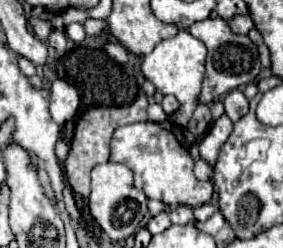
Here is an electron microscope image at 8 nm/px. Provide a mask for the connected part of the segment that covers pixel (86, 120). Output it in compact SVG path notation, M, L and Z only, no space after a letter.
M143 94L137 96L135 102L129 106L109 106L109 108L99 106L99 108L91 108L89 112L85 112L75 126L75 140L71 140L71 152L65 162L65 176L67 176L71 190L87 198L89 196L89 174L93 166L109 160L109 142L111 142L115 128L131 124L131 122L145 122L145 120L147 120L147 96Z

